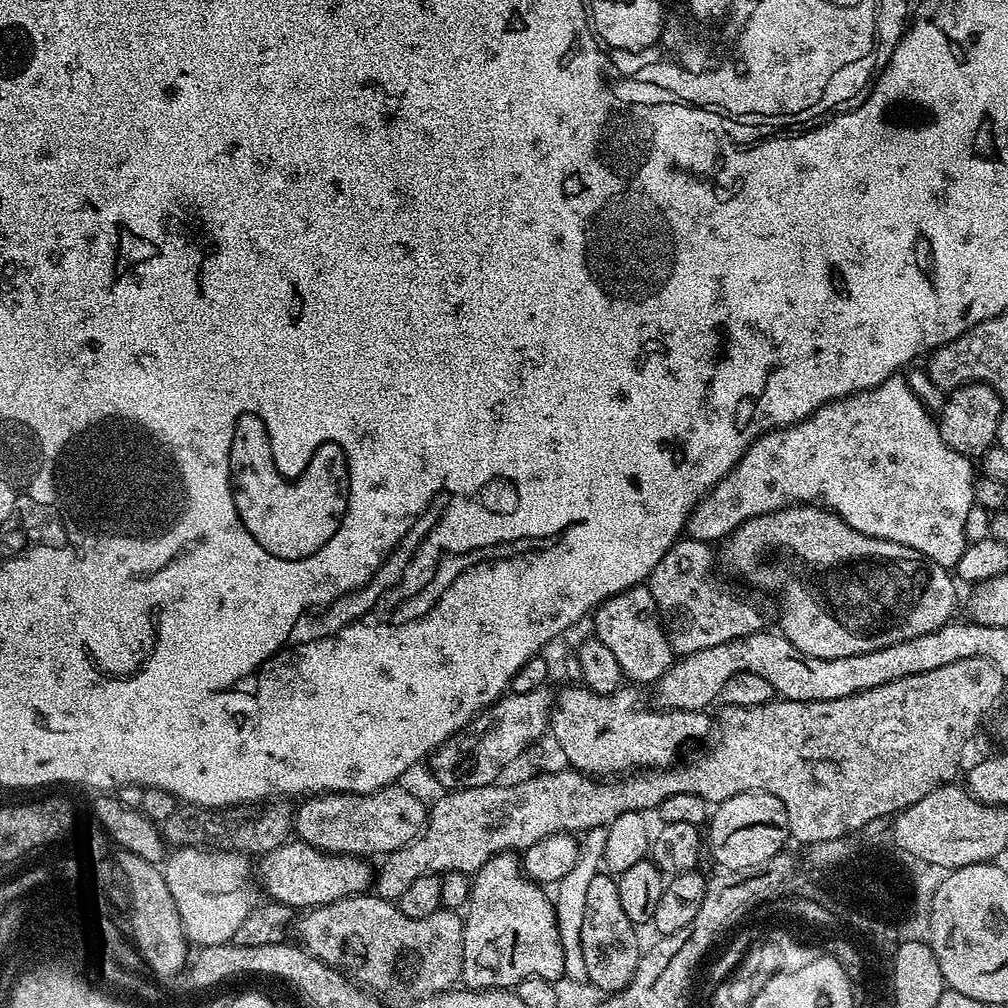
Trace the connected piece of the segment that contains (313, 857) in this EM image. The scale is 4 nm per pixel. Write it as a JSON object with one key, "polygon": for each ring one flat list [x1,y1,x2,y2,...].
{"polygon":[[289,842,274,852,267,853,268,869,264,872,264,884,273,901,287,905,292,910,310,910,335,900,356,898,374,884,374,868,356,854,337,854,315,848,312,844]]}

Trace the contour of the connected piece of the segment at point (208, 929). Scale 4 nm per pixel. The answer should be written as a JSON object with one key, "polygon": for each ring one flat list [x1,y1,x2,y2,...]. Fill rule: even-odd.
{"polygon":[[187,845,174,851,165,859,162,868,165,877,175,882,173,895,187,929,194,932,198,944,203,947,231,943,236,930,247,922,255,909,251,857,214,846]]}

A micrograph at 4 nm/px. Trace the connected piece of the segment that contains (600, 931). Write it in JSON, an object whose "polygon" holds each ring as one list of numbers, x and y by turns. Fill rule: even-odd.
{"polygon":[[597,874,593,877,588,888,591,895,586,901,588,913,581,918,580,929,576,932,576,948,580,951,580,964,584,967,584,976,594,987,601,988,604,994,623,990,634,974,637,961,637,957,632,956,634,925,621,910,616,885,617,881,611,875]]}

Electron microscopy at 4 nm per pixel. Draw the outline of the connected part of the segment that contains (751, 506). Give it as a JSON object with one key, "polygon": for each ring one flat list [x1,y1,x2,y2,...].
{"polygon":[[897,374,895,376,891,376,888,380,883,380,878,386,874,386,873,388,868,388,865,392,853,392,851,396,844,396,841,400,832,400,828,404,823,404,821,408,815,412,812,416,809,416,807,420,799,420,797,424,788,424,785,428,773,428,771,432,764,432,758,437,753,444,748,447,747,450,742,454,740,461,736,463,736,465,728,471,726,475,723,476,722,479,717,482,713,486,713,488,709,488,708,492,700,497,698,503,696,503,695,508,692,509,692,513,688,515,688,522,686,525,686,532,689,537,693,540,703,540,705,542,720,542,723,541,724,537,731,536,732,532,738,526,742,526,742,522,746,522,752,518,758,518,764,514,770,514,771,512,777,512,780,508,788,508,792,504,814,504,821,508,828,509,829,512,834,512,836,515,840,516,847,522,848,525,851,526,854,530,858,530,862,534,866,534,867,536,873,536,874,538,882,538,883,540,889,540,890,542,898,542,902,546,910,546,910,550,914,550,915,552,919,552,921,556,925,556,926,559,931,560,934,564,941,564,942,567,947,568,949,570,955,569,956,563,958,562,958,558,962,558,962,554,964,553,966,547,966,514,969,513,972,505,977,503,978,498,976,498,976,488,972,485,972,468,974,472,974,464,969,457,962,455,958,450,954,450,950,446,946,446,946,442,942,438,942,434,940,433,940,425,934,419,933,413,928,411,925,408,923,402,916,397,914,390,909,386,907,379,903,375]]}

